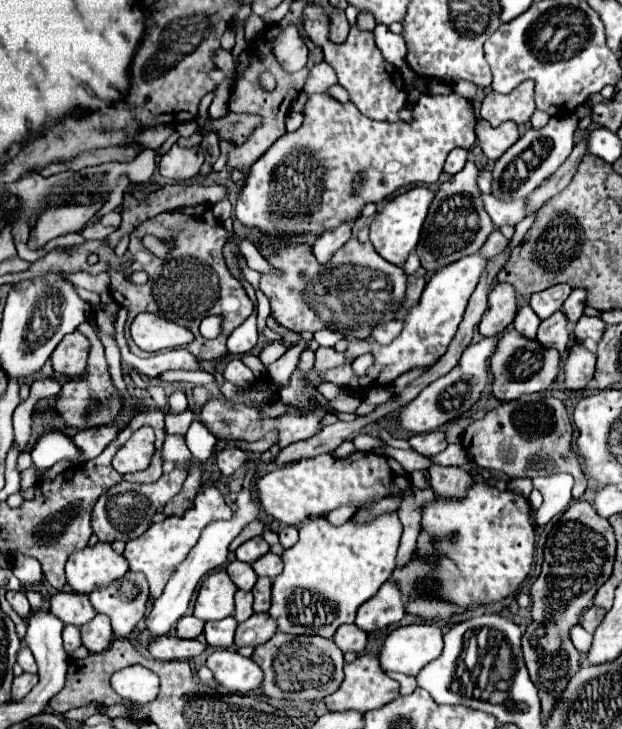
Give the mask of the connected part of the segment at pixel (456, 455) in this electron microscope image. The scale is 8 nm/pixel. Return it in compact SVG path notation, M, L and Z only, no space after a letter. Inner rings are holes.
M448 445L446 451L428 457L428 459L432 463L438 463L438 465L456 465L456 467L474 461L474 457L470 455L470 451L466 451L462 445Z

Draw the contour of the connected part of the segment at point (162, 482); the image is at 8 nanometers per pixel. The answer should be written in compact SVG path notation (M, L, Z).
M174 469L170 473L164 473L158 481L142 485L142 483L128 483L128 481L120 481L116 485L112 485L106 493L102 493L102 497L98 497L94 509L92 509L92 529L98 535L100 541L112 543L112 541L130 541L136 539L138 535L142 535L146 531L146 527L150 527L150 519L154 517L156 509L160 505L166 505L182 487L184 479L186 479L186 469Z

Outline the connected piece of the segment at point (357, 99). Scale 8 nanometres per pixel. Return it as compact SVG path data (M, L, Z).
M308 5L304 9L304 15L306 15L304 19L306 33L314 43L322 47L324 61L336 71L338 83L348 91L350 103L354 103L370 119L398 121L398 111L406 105L406 97L408 97L406 83L402 79L402 73L382 57L380 49L372 39L372 33L358 31L358 27L354 25L346 43L334 45L328 41L328 21L323 8L318 5Z

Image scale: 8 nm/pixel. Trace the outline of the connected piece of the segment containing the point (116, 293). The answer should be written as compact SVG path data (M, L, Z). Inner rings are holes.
M210 205L180 207L180 209L174 209L170 213L160 213L160 215L152 217L152 219L140 223L132 231L130 247L128 247L126 255L122 257L122 261L134 259L134 263L130 267L110 265L114 253L106 245L106 241L102 239L102 241L86 241L82 245L74 245L72 247L74 253L70 255L70 261L62 263L62 271L66 271L66 273L76 273L76 271L100 273L100 271L108 271L110 279L112 279L110 295L118 305L128 309L128 319L130 321L138 313L154 313L158 317L174 317L180 325L194 331L196 339L194 339L194 343L186 345L186 349L198 361L212 361L212 359L220 361L222 357L228 355L228 349L226 349L228 335L236 327L240 327L250 317L250 313L254 311L254 303L250 301L250 297L246 295L242 285L226 269L226 263L224 263L224 257L222 257L224 243L226 243L226 229L212 215ZM144 235L166 235L166 237L174 235L174 237L178 237L178 245L166 259L158 259L154 253L150 253L142 245ZM86 253L100 253L102 261L96 263L96 265L88 265L86 263ZM142 269L150 277L148 283L136 285L136 283L128 281L128 277L134 271L142 271ZM214 313L224 315L222 333L216 339L204 339L198 331L198 323L200 323L202 317L214 315Z

